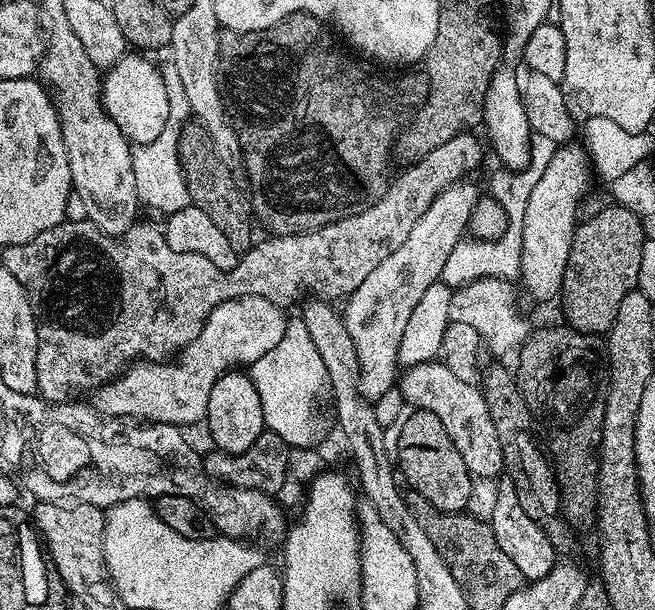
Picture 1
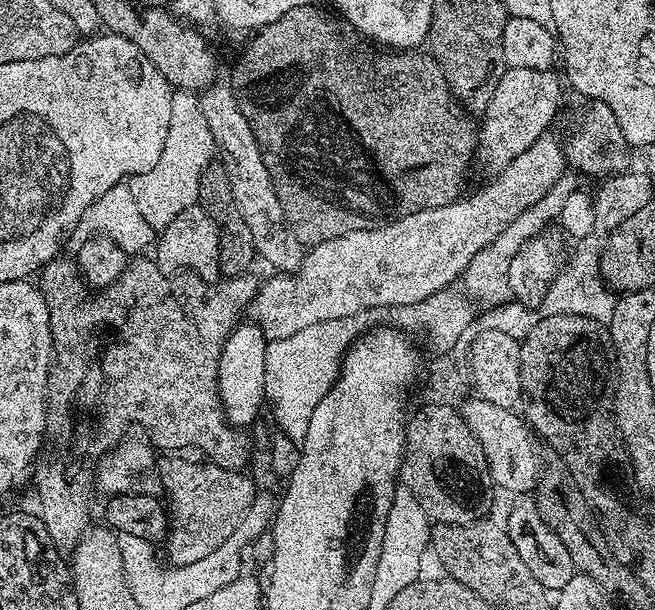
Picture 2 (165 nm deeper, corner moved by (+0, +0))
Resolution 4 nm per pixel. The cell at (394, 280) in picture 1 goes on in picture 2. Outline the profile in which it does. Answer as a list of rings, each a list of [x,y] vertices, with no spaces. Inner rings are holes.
[[[508,68],[499,80],[495,81],[493,97],[490,98],[489,105],[482,113],[484,128],[482,124],[474,149],[475,159],[480,159],[481,166],[488,171],[488,174],[501,172],[503,168],[510,166],[510,162],[514,158],[518,158],[518,154],[522,154],[522,150],[530,150],[530,146],[534,146],[534,142],[538,142],[538,138],[551,129],[548,127],[551,126],[552,119],[555,118],[556,111],[560,108],[560,84],[562,88],[561,77],[559,75],[556,77],[554,73],[555,71],[552,70],[539,72],[525,68]]]

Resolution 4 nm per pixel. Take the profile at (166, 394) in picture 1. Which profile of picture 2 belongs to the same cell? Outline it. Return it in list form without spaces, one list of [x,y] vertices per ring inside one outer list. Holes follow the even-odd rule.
[[[545,134],[538,138],[538,142],[534,142],[534,146],[530,146],[530,150],[522,150],[522,154],[518,154],[518,158],[514,158],[510,162],[510,166],[506,166],[501,172],[495,173],[491,177],[489,184],[484,185],[476,194],[470,196],[463,195],[446,206],[434,206],[433,208],[423,208],[414,214],[406,214],[402,218],[398,218],[394,222],[384,224],[381,228],[371,228],[370,230],[354,230],[342,234],[338,238],[330,238],[321,244],[313,244],[307,249],[302,266],[298,271],[292,274],[272,274],[264,285],[259,285],[258,291],[253,295],[247,309],[251,323],[257,324],[264,332],[264,337],[270,340],[278,338],[290,338],[290,334],[298,334],[298,330],[306,330],[306,326],[313,325],[316,322],[329,322],[330,319],[345,318],[346,315],[358,314],[359,311],[366,311],[370,307],[386,307],[392,308],[402,306],[403,304],[420,302],[428,295],[442,290],[448,284],[457,280],[468,263],[483,247],[494,242],[499,237],[502,226],[513,223],[519,215],[526,212],[528,208],[533,207],[539,199],[546,196],[551,187],[558,182],[561,175],[566,172],[566,152],[558,141],[552,137],[552,134]]]

